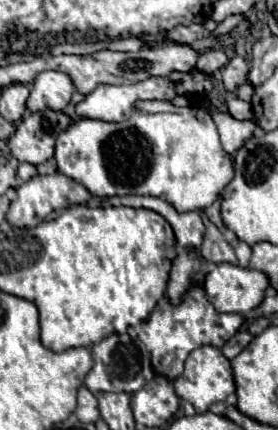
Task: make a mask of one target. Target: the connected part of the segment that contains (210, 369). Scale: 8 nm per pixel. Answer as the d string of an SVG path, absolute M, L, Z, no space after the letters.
M203 345L197 347L195 351L191 351L191 355L185 361L185 371L173 381L175 391L181 399L189 401L197 413L205 413L209 411L211 405L215 405L217 401L223 401L227 395L235 393L235 381L233 381L233 369L229 359L221 353L221 349L211 347L211 345Z

